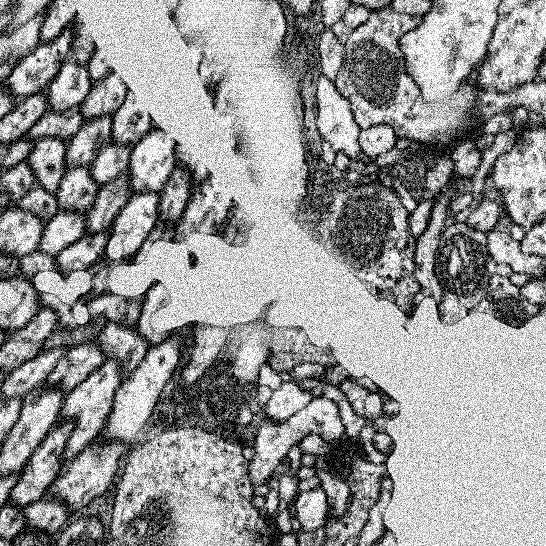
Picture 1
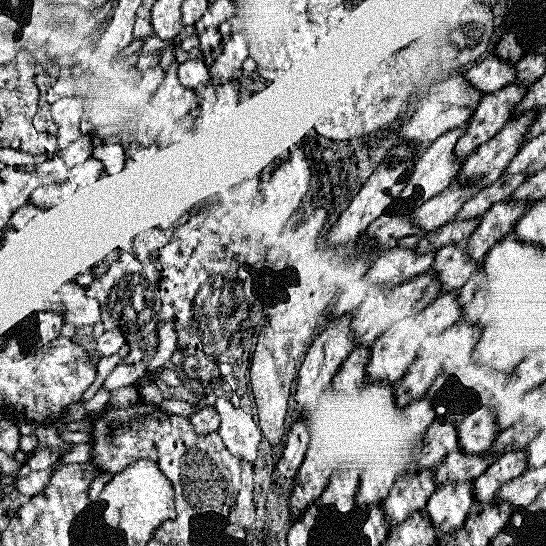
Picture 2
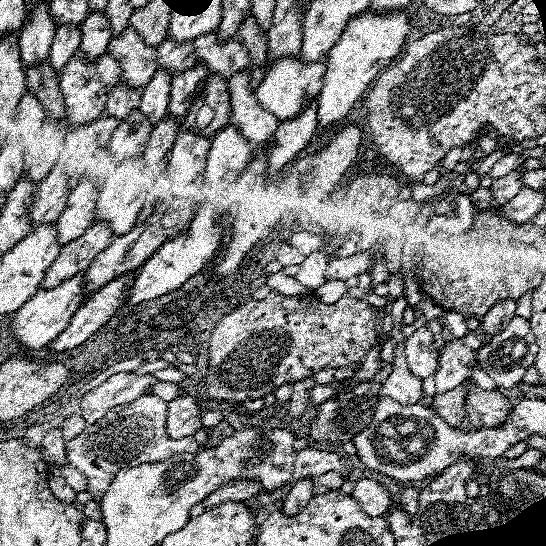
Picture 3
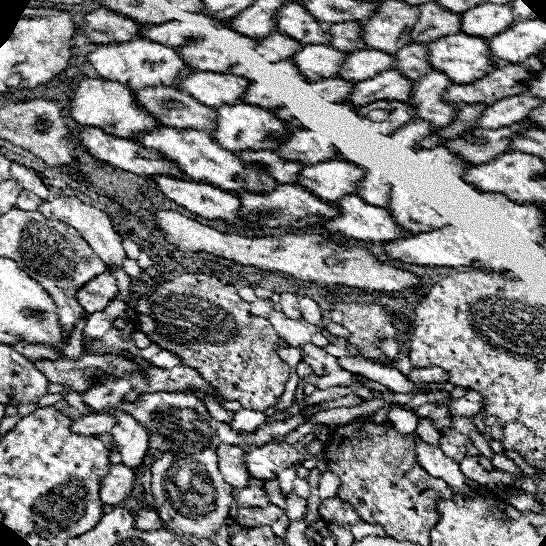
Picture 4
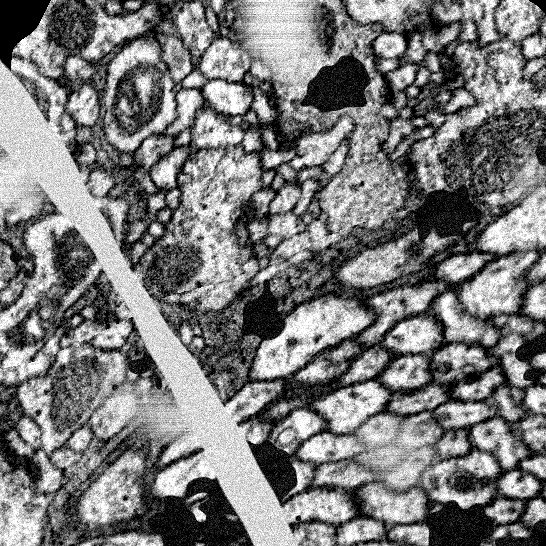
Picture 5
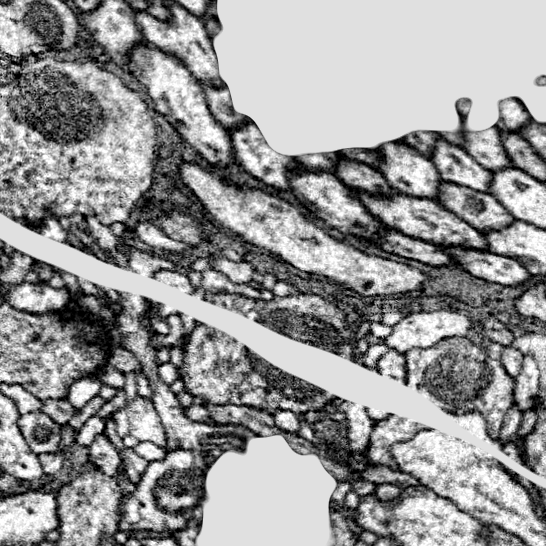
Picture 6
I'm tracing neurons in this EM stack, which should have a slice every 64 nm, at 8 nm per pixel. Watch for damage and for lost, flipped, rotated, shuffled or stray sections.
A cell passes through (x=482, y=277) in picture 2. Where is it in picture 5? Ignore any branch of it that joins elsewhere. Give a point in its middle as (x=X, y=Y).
(x=507, y=400)

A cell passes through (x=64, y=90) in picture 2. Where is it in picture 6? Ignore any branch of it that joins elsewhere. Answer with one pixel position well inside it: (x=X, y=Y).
(x=103, y=451)

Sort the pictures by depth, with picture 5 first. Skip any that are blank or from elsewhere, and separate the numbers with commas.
5, 3, 4, 6, 1, 2

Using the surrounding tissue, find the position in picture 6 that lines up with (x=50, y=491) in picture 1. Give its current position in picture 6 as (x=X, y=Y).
(x=118, y=6)

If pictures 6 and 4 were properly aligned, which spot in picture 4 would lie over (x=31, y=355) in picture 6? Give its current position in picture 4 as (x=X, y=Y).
(x=390, y=493)

